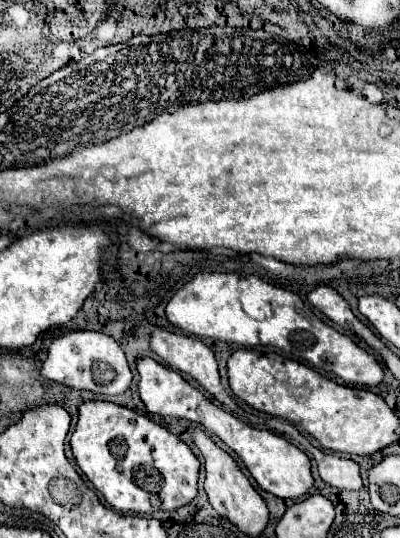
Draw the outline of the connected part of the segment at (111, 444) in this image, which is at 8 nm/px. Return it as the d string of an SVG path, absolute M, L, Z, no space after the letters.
M97 400L83 402L69 444L83 474L121 512L153 514L157 510L175 510L197 496L199 458L179 436L125 406Z

